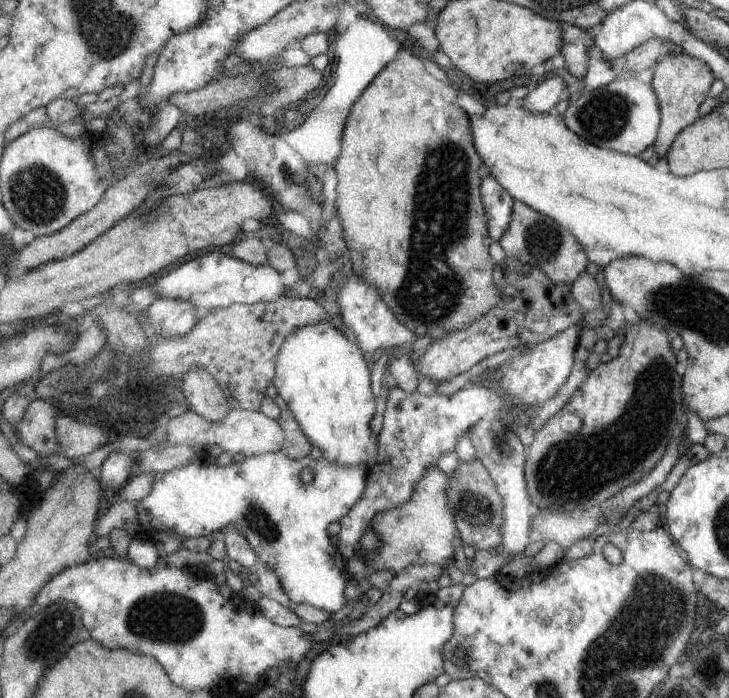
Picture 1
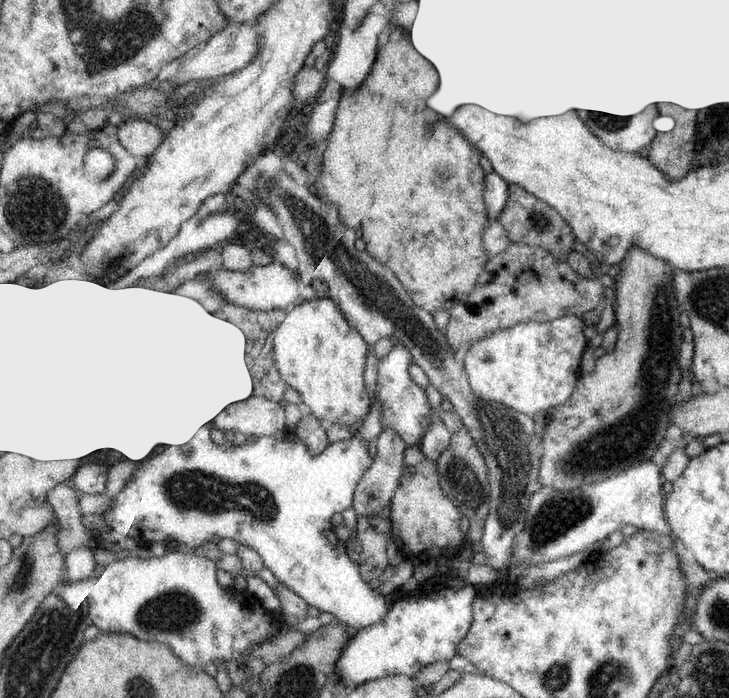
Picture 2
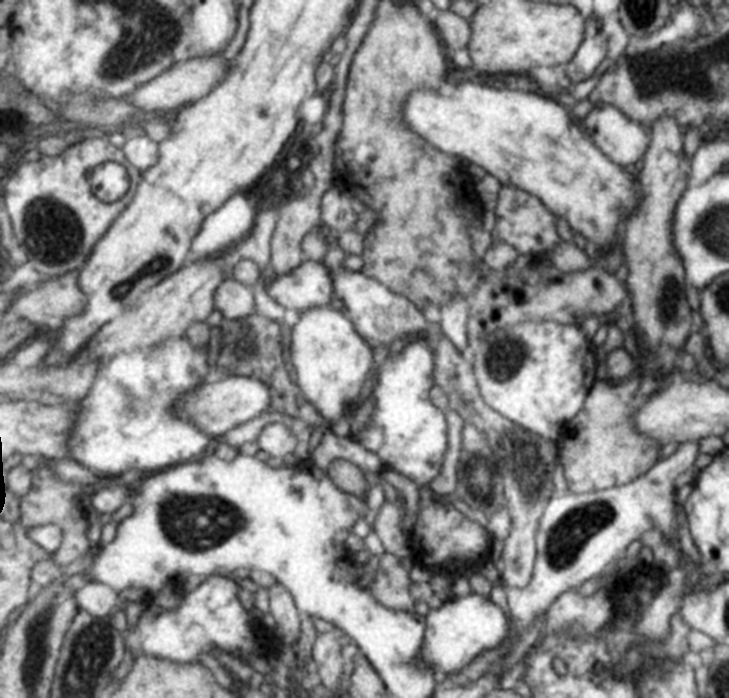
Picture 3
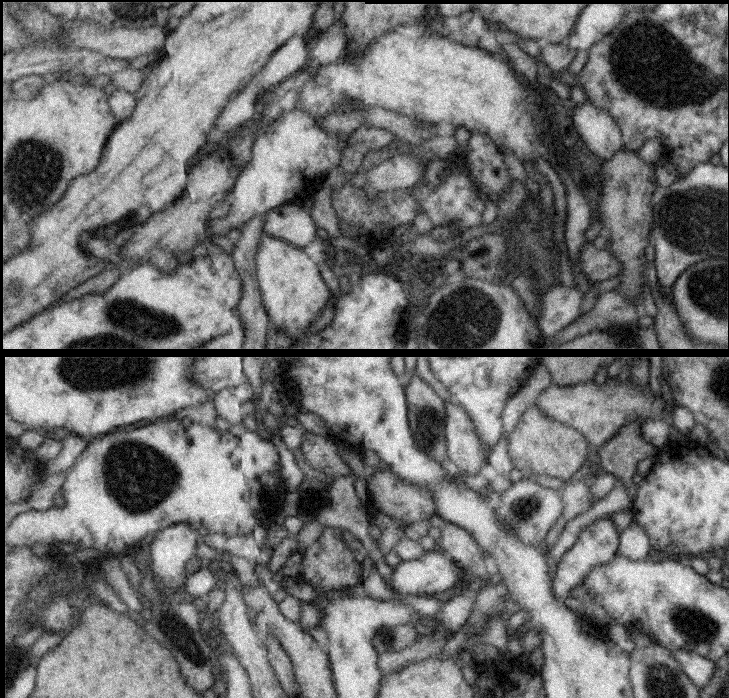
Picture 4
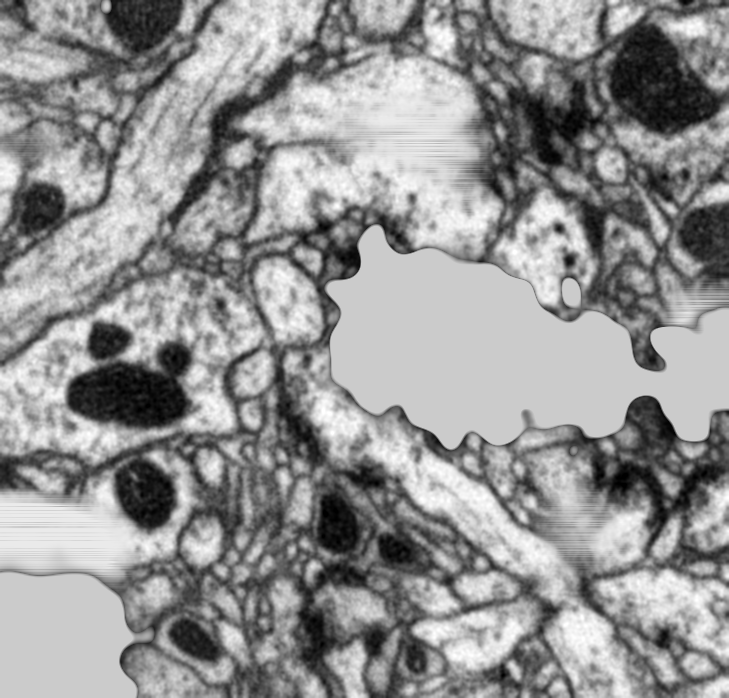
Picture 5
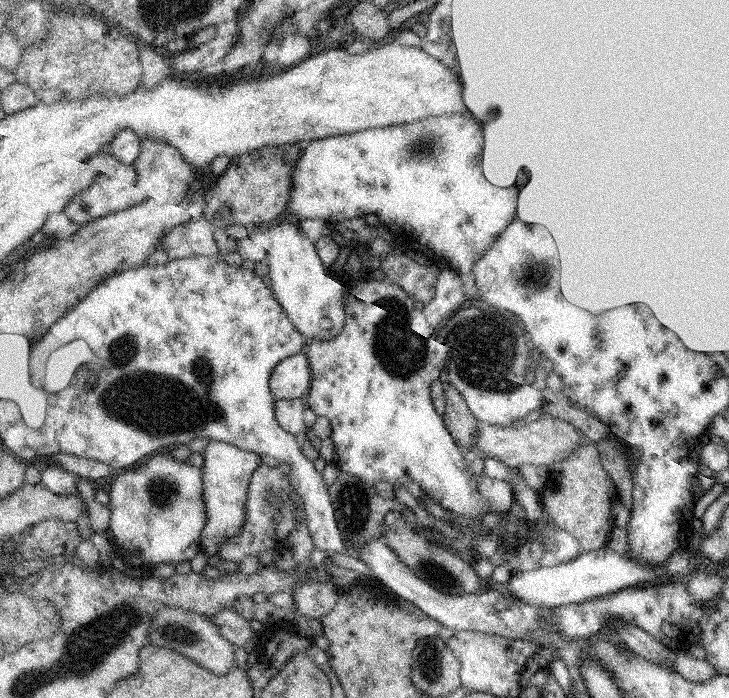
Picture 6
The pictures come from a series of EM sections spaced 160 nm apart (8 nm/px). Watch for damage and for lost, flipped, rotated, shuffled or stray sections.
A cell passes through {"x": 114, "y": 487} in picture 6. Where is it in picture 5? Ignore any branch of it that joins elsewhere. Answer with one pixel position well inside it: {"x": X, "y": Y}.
{"x": 135, "y": 512}

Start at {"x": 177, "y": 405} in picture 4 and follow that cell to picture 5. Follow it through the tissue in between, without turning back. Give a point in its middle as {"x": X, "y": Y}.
{"x": 102, "y": 383}

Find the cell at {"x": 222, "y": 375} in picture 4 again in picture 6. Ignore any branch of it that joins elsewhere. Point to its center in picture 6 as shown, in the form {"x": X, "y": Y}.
{"x": 293, "y": 380}

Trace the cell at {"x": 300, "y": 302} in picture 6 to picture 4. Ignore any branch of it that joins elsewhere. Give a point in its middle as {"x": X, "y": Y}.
{"x": 290, "y": 281}

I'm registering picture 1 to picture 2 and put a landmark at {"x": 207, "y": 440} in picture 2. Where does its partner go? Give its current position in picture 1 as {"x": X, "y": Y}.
{"x": 201, "y": 449}

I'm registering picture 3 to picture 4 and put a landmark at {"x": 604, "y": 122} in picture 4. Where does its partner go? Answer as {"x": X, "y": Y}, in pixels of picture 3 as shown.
{"x": 621, "y": 140}

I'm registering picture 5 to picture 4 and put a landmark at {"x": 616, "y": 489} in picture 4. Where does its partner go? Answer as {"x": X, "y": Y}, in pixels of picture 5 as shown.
{"x": 642, "y": 504}

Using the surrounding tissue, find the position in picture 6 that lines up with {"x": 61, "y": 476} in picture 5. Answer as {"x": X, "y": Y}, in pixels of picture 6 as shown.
{"x": 90, "y": 476}

